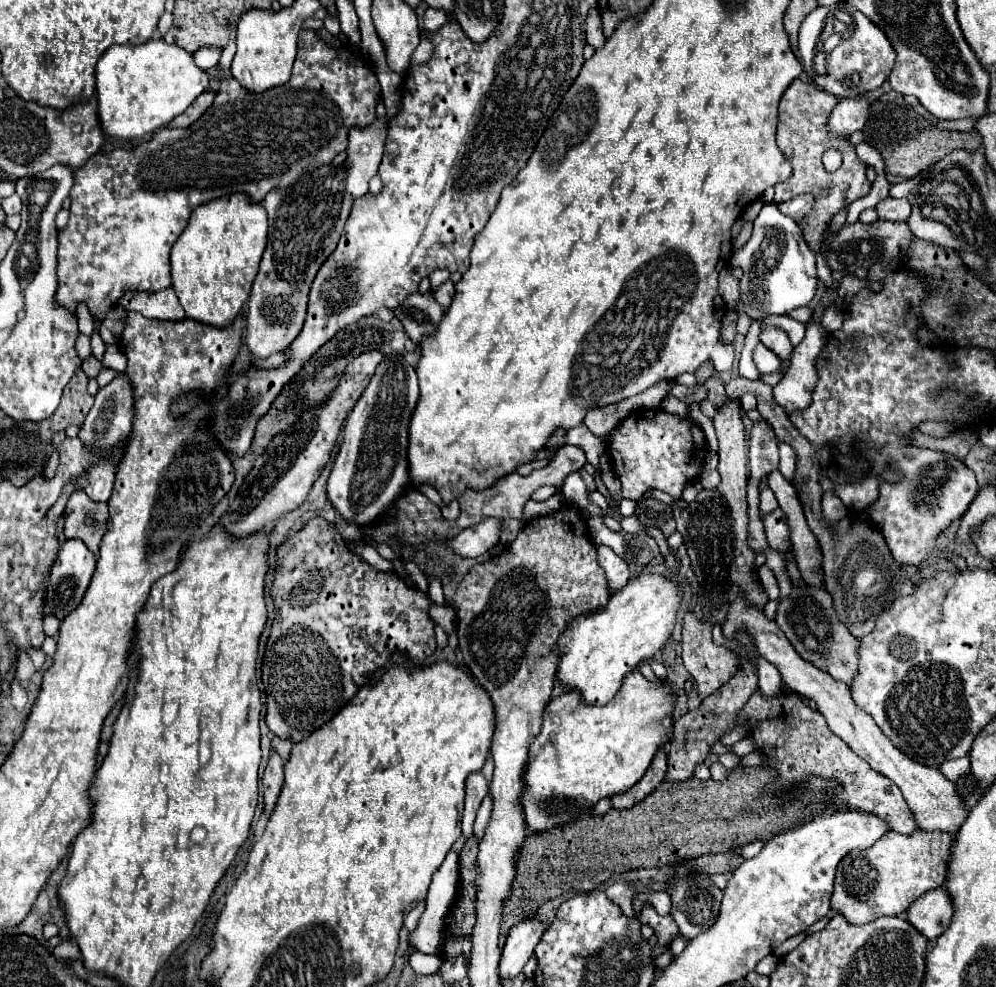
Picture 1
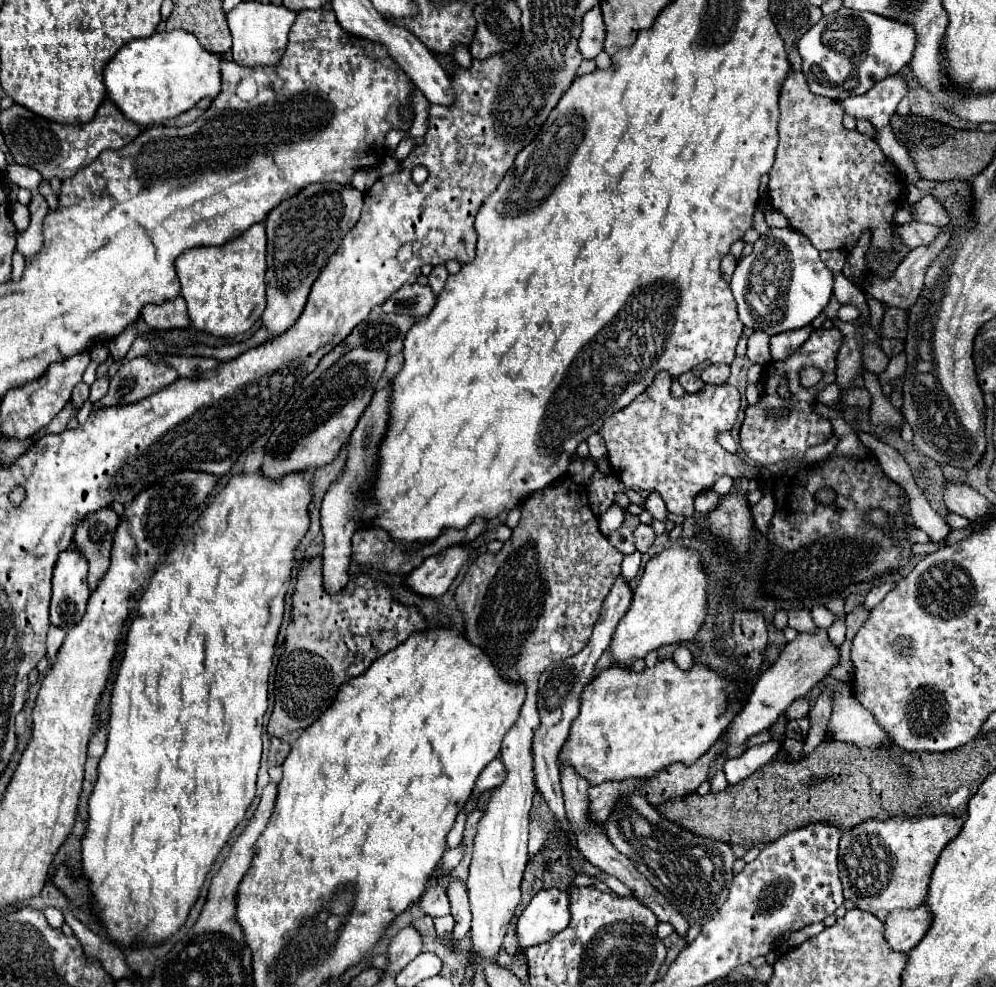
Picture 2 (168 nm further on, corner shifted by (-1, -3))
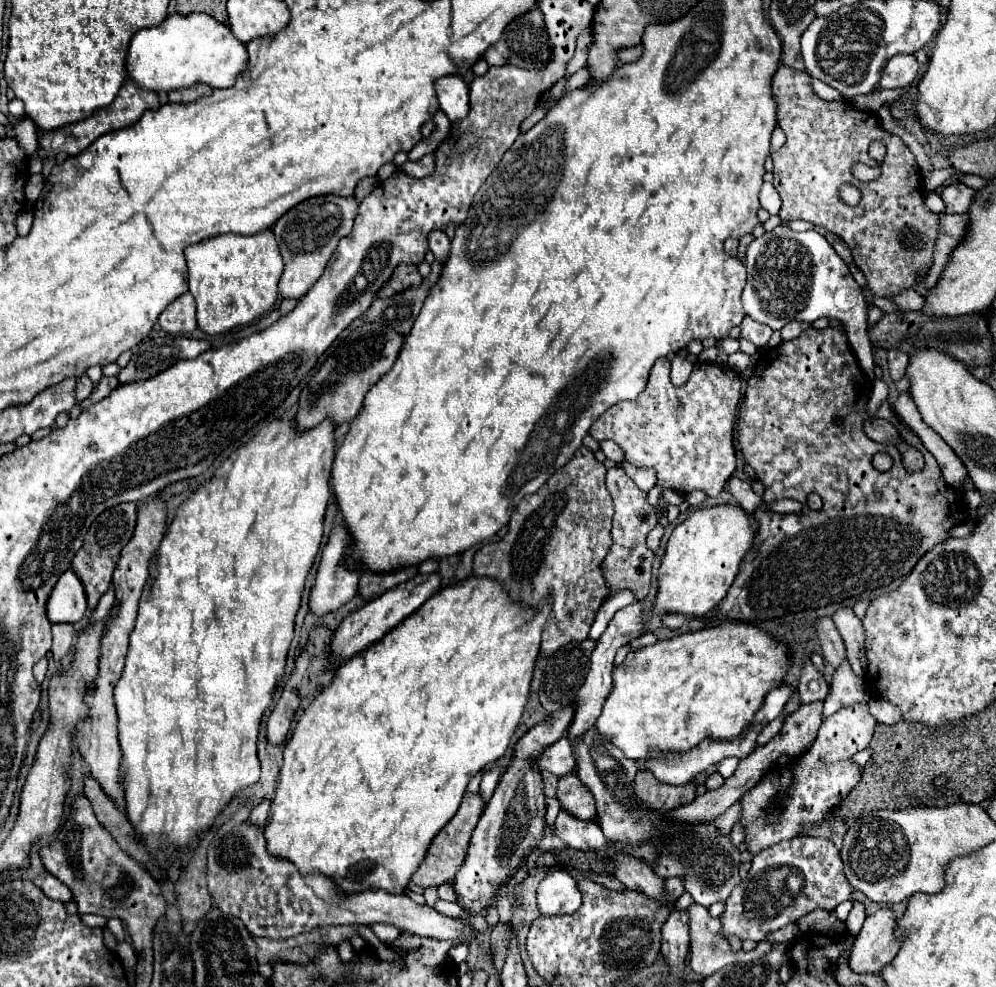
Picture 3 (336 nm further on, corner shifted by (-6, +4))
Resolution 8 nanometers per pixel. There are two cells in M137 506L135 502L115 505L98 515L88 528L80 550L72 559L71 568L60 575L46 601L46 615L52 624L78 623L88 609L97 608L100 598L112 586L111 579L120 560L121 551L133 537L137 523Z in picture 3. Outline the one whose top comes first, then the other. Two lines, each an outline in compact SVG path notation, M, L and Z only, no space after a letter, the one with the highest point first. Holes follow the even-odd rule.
M135 502L120 503L98 515L92 526L88 528L80 550L76 552L74 559L72 559L71 568L84 585L88 609L95 610L100 598L112 586L111 579L120 560L121 551L133 537L136 528L137 506L138 504Z
M72 568L60 575L45 604L46 615L52 624L78 623L88 610L84 585Z

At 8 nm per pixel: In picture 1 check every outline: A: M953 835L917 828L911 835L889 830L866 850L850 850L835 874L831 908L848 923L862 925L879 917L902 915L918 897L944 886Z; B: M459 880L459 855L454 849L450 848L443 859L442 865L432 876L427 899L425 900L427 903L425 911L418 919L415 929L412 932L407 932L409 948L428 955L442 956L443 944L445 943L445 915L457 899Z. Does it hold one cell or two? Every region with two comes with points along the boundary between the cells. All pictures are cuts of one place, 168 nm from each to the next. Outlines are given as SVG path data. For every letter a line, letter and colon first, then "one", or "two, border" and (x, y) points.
A: one
B: one

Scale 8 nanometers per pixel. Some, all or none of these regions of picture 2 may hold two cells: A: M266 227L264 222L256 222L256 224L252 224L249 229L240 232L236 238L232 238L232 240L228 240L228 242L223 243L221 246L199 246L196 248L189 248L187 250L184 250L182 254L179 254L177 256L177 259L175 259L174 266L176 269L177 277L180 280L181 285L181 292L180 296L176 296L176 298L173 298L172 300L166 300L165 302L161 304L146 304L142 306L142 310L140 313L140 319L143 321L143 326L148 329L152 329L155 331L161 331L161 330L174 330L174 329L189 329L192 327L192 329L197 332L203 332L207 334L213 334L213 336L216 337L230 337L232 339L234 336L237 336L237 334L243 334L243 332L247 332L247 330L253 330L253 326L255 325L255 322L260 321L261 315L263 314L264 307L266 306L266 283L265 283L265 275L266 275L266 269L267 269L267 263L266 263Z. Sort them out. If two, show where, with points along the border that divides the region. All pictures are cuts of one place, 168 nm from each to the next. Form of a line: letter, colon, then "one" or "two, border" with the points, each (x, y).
A: two, border (180, 296), (185, 302), (190, 326)

